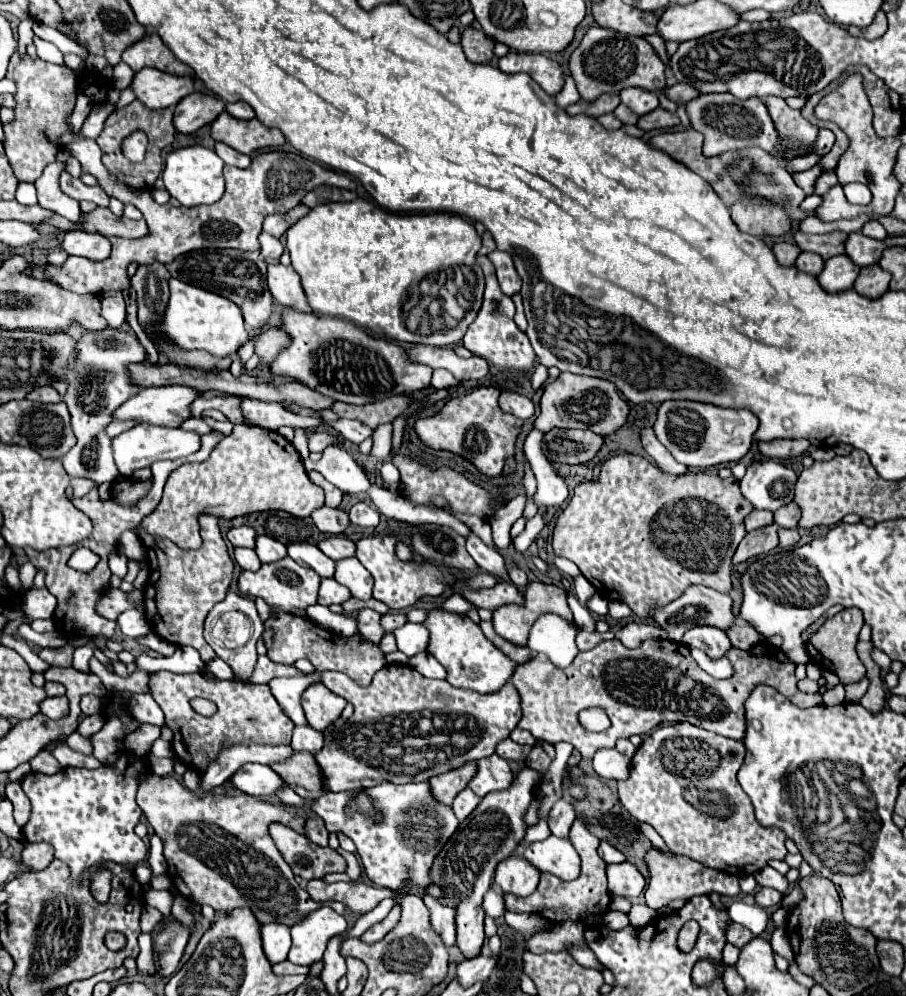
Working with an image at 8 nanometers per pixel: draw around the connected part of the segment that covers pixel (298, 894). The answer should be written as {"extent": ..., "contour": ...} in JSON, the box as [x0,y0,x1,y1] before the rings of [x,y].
{"extent":[136,773,324,925],"contour":[[[144,773],[140,783],[138,783],[138,795],[136,801],[146,815],[148,823],[152,825],[154,833],[162,839],[164,843],[164,857],[168,867],[174,867],[174,883],[176,889],[186,897],[192,899],[198,905],[208,903],[214,907],[216,913],[230,913],[236,907],[250,907],[260,923],[270,923],[270,921],[280,921],[284,925],[294,925],[302,915],[308,915],[310,911],[322,907],[324,903],[316,903],[310,899],[306,889],[302,889],[294,881],[294,873],[290,865],[282,859],[280,851],[276,849],[268,827],[272,823],[282,823],[286,827],[294,827],[300,835],[306,835],[304,823],[306,815],[294,815],[288,811],[282,803],[276,801],[262,801],[250,795],[224,795],[208,791],[188,791],[178,779],[166,775],[148,775]]]}

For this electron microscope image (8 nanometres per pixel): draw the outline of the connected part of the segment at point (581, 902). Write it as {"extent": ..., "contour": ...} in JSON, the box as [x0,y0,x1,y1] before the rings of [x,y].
{"extent":[504,817,608,923],"contour":[[[576,817],[574,823],[572,823],[572,829],[570,829],[570,841],[572,841],[574,849],[578,851],[578,855],[582,859],[580,877],[570,881],[570,883],[566,883],[566,881],[560,881],[558,877],[554,877],[550,873],[542,873],[540,875],[540,885],[530,897],[516,897],[516,895],[510,895],[510,893],[504,895],[504,905],[506,905],[508,911],[512,911],[512,913],[534,913],[534,915],[540,915],[540,917],[544,917],[546,921],[552,921],[552,923],[582,921],[590,913],[604,915],[608,911],[606,863],[596,853],[596,849],[600,845],[600,839],[588,831],[584,819]]]}

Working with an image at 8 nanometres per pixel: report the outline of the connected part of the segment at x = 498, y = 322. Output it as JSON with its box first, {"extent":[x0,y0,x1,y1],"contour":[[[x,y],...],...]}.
{"extent":[462,255,534,373],"contour":[[[484,255],[478,257],[478,263],[482,265],[484,277],[486,277],[486,291],[484,291],[484,303],[482,311],[478,313],[478,319],[468,327],[462,343],[466,349],[472,351],[472,355],[484,357],[488,363],[500,369],[518,369],[522,373],[530,373],[534,365],[534,351],[530,347],[530,341],[526,339],[526,333],[522,333],[514,323],[514,303],[510,297],[506,297],[496,281],[496,271],[492,261]]]}

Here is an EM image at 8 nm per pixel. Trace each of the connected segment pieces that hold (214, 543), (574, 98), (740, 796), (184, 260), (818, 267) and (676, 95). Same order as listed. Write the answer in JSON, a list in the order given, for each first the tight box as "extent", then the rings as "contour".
[{"extent":[144,513,234,663],"contour":[[[202,513],[200,525],[206,525],[206,539],[202,547],[194,551],[180,549],[176,547],[174,541],[164,539],[164,537],[158,539],[158,535],[144,537],[144,547],[148,553],[150,567],[152,567],[150,581],[154,583],[152,587],[148,587],[150,591],[144,591],[144,599],[146,599],[144,613],[146,613],[146,619],[150,621],[152,631],[158,637],[180,647],[184,645],[194,647],[200,653],[202,661],[208,663],[216,657],[216,653],[204,641],[202,625],[210,607],[214,607],[214,603],[224,599],[232,581],[234,563],[228,555],[228,547],[220,533],[218,519],[214,515]]]},{"extent":[554,75,580,107],"contour":[[[570,75],[566,77],[566,85],[564,85],[564,89],[562,89],[554,99],[556,99],[556,103],[558,103],[560,107],[568,107],[568,105],[580,101],[580,93],[578,93],[576,83],[574,83],[574,79],[572,79]]]},{"extent":[618,723,786,877],"contour":[[[690,723],[658,727],[642,741],[640,749],[636,751],[630,767],[630,779],[618,783],[620,803],[638,821],[652,825],[656,833],[666,841],[668,849],[676,855],[690,857],[704,867],[722,869],[736,877],[752,875],[760,871],[770,859],[786,857],[786,833],[778,827],[762,827],[756,821],[750,797],[742,791],[736,779],[736,773],[744,763],[744,755],[746,747],[742,741],[708,733]]]},{"extent":[166,249,272,331],"contour":[[[238,249],[190,251],[186,255],[176,257],[172,263],[166,265],[166,269],[170,271],[172,277],[184,283],[212,291],[236,303],[242,309],[244,321],[252,331],[260,331],[272,313],[272,295],[266,285],[266,261],[258,251],[256,253],[246,253]]]},{"extent":[796,251,824,275],"contour":[[[804,251],[804,253],[796,259],[796,267],[798,267],[800,271],[804,271],[804,273],[818,275],[818,273],[822,271],[822,267],[824,267],[824,261],[822,261],[822,257],[820,257],[820,255]]]},{"extent":[666,83,700,103],"contour":[[[676,83],[674,87],[666,89],[666,95],[668,95],[672,101],[676,101],[676,103],[688,103],[688,101],[700,97],[698,89],[694,89],[694,87],[688,85],[688,83]]]}]

